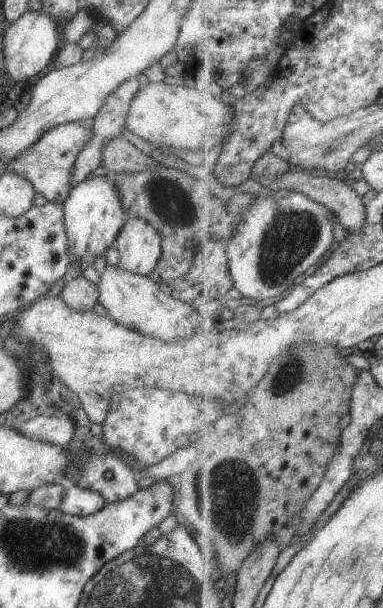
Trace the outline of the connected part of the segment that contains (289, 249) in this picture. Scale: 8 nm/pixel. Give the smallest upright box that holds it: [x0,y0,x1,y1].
[225,191,337,304]

